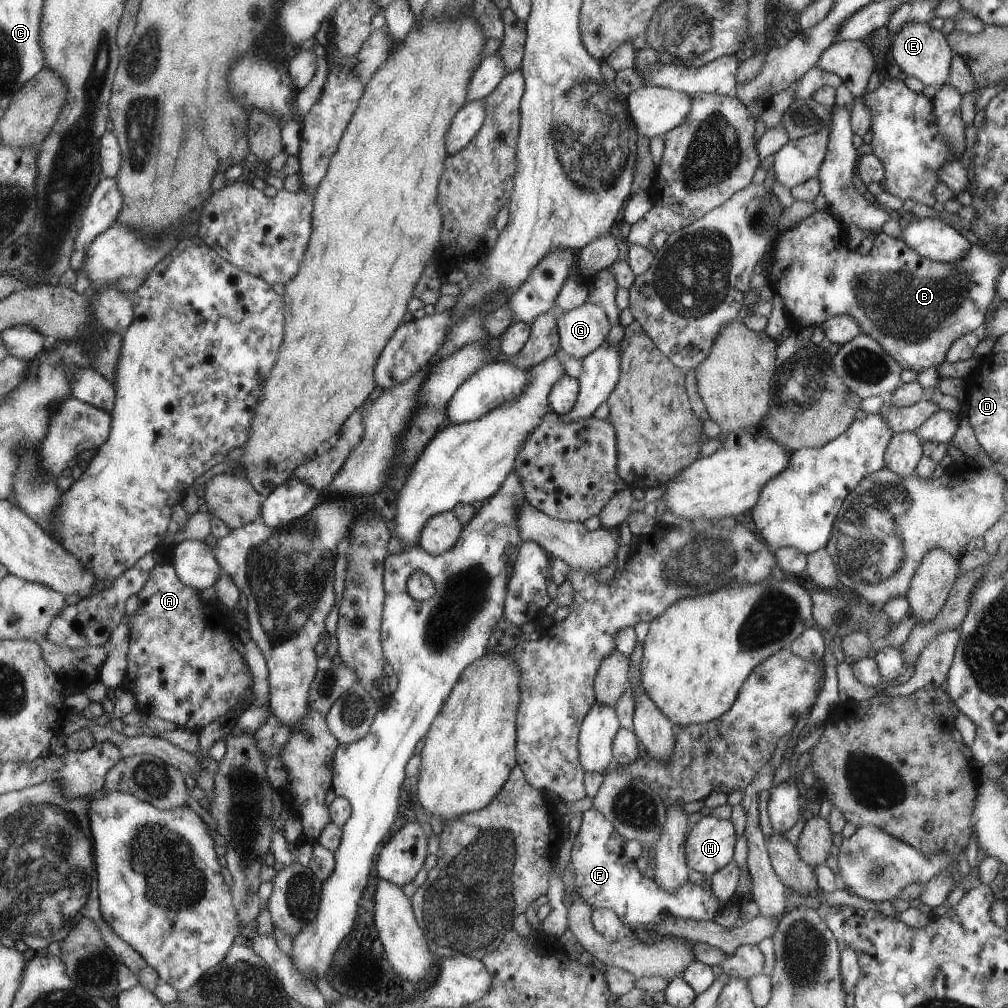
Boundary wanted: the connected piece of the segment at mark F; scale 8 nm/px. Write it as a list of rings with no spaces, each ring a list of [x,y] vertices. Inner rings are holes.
[[[592,806],[582,813],[578,832],[570,850],[572,867],[572,890],[592,909],[604,908],[614,910],[627,926],[633,930],[639,925],[661,923],[663,919],[711,921],[727,905],[739,906],[736,898],[723,903],[714,896],[710,888],[710,876],[702,884],[690,881],[683,883],[673,892],[660,889],[653,879],[641,876],[635,868],[635,860],[623,854],[621,845],[624,838],[615,832],[614,826]]]

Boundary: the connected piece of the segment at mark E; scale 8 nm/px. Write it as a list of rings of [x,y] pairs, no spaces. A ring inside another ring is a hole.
[[[926,22],[905,23],[895,32],[889,44],[893,60],[907,76],[917,78],[924,86],[939,88],[943,83],[947,83],[953,50],[946,40],[944,30],[933,29]]]

